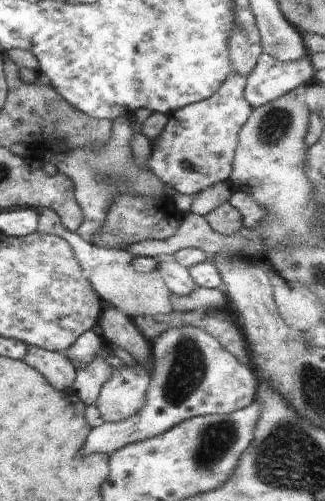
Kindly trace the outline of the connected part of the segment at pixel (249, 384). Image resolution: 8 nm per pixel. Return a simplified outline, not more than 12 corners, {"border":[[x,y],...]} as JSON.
{"border":[[204,328],[151,343],[143,408],[87,434],[108,457],[183,420],[244,409],[261,380]]}

